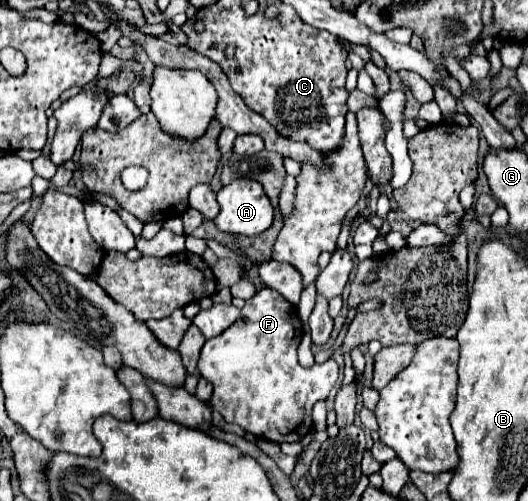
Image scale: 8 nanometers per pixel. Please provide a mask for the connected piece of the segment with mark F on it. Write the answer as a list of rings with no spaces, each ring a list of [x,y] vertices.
[[[260,289],[240,311],[240,317],[218,337],[212,337],[204,343],[198,359],[200,377],[214,385],[214,393],[210,399],[212,409],[216,409],[226,423],[236,423],[248,433],[268,439],[272,443],[284,441],[300,441],[312,429],[312,407],[316,401],[326,399],[330,389],[338,379],[336,361],[326,361],[322,365],[314,365],[304,369],[296,359],[296,349],[300,343],[300,319],[296,309],[274,289]]]

